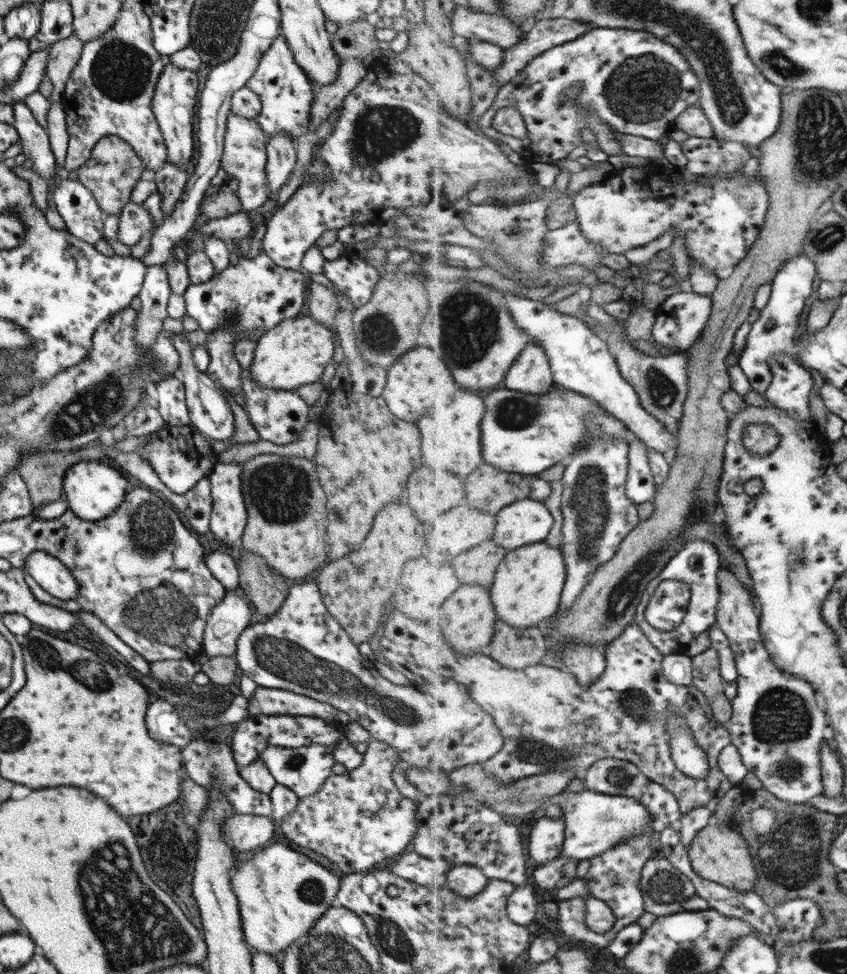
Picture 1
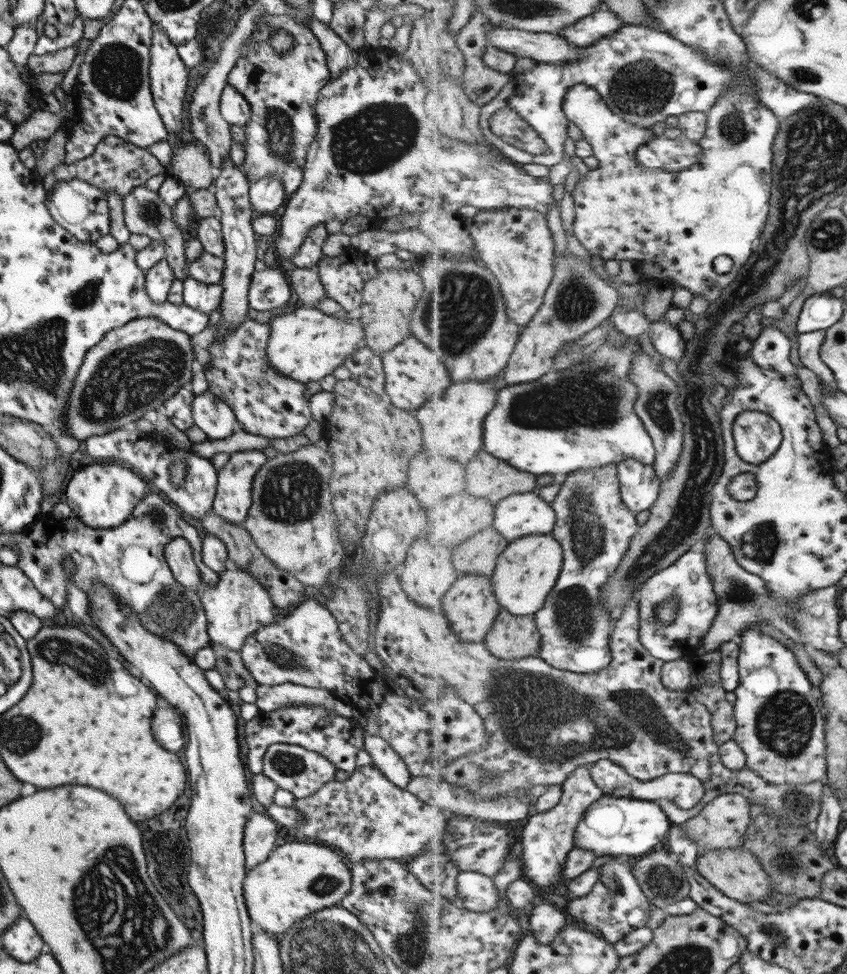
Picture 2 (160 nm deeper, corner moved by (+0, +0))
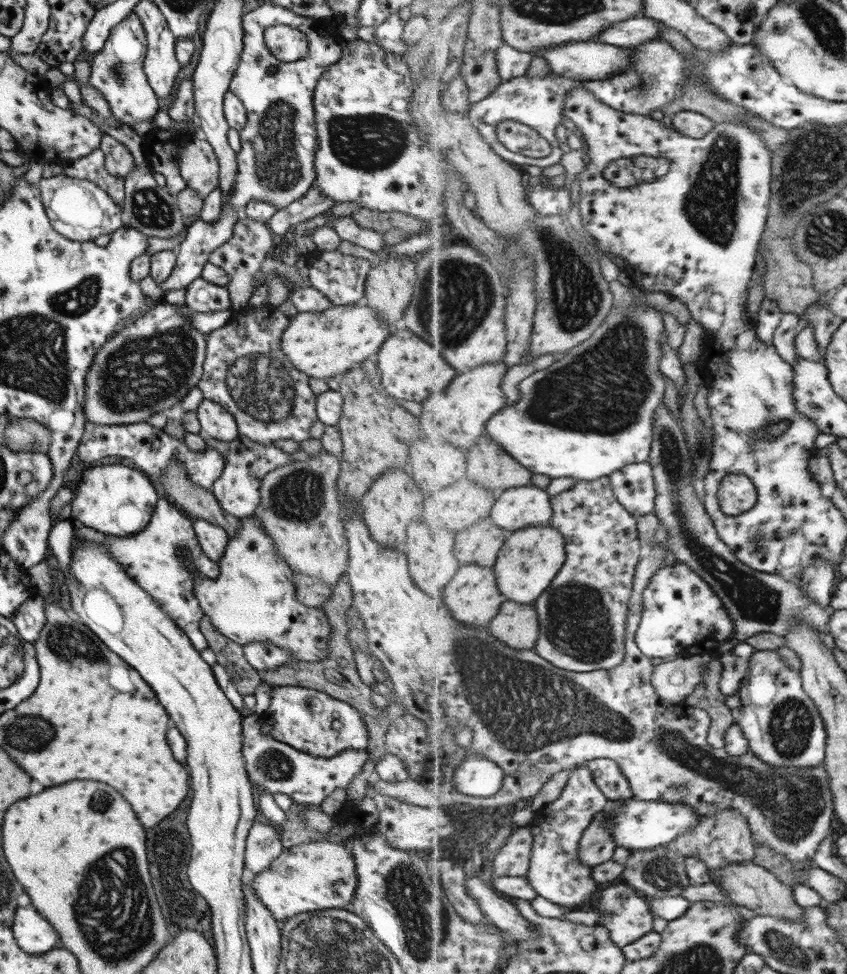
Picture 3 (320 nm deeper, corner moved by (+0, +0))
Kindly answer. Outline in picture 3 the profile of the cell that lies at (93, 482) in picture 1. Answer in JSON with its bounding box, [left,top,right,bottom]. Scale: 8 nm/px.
[70,464,157,537]

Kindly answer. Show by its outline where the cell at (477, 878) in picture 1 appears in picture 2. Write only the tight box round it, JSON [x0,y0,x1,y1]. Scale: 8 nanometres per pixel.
[457,870,500,912]

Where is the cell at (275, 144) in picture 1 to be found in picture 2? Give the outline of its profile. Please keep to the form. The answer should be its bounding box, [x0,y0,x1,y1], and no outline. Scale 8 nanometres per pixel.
[248,174,287,215]

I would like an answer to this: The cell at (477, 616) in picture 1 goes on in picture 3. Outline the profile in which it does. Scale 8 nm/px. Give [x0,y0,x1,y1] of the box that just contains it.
[445,566,507,626]

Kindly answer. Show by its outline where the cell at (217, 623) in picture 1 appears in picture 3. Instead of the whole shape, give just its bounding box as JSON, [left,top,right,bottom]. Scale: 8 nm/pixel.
[178,515,331,663]

